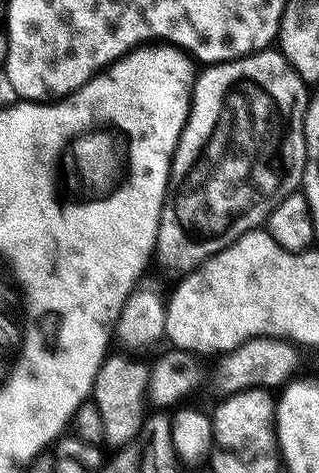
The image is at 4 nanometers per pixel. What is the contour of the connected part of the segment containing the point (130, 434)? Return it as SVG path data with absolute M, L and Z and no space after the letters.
M111 354L103 361L96 373L92 392L92 402L99 410L100 423L103 426L102 438L105 446L107 448L110 446L110 449L117 449L126 443L131 443L140 433L144 416L148 411L146 385L150 376L149 366L145 362L137 363L134 360L137 358L122 355Z

